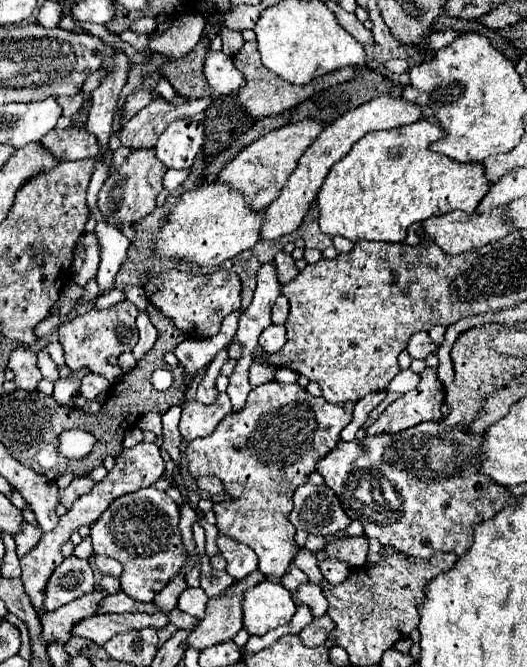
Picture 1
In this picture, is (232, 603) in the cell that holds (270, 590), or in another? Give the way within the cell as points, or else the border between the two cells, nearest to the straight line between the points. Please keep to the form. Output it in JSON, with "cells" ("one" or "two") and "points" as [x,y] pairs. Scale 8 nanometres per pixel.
{"cells":"two","points":[[243,627],[242,603],[244,600],[244,593],[248,589],[252,589],[252,587],[255,587],[258,583],[261,583],[264,579],[267,578]]}

